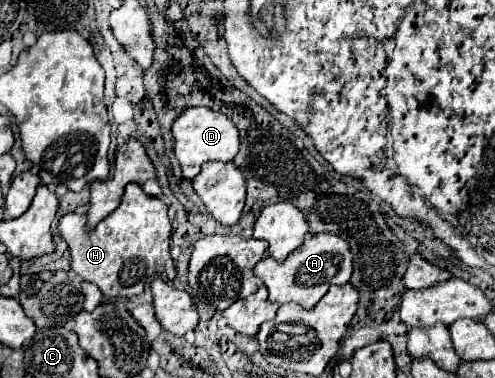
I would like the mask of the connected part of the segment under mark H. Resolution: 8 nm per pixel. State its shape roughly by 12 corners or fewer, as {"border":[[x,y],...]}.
{"border":[[128,184],[92,232],[66,214],[72,270],[106,298],[174,280],[168,206]]}

